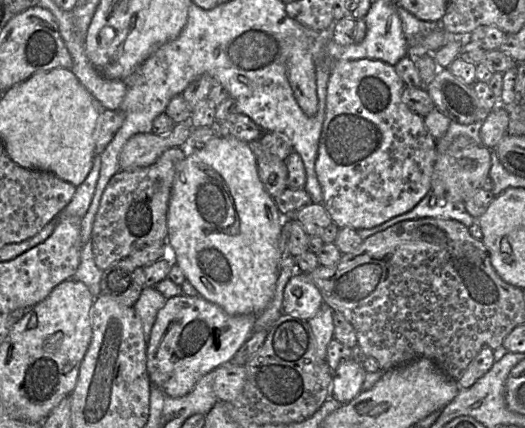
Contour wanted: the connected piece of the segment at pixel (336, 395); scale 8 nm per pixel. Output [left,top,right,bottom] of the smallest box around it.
[331,358,366,404]

